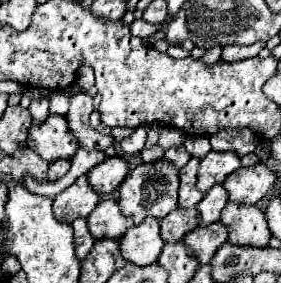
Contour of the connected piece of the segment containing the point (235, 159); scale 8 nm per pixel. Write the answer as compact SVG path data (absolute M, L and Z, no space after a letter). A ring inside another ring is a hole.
M211 150L203 160L197 174L197 188L207 192L215 184L223 184L223 180L241 166L239 156L233 152L215 152Z

